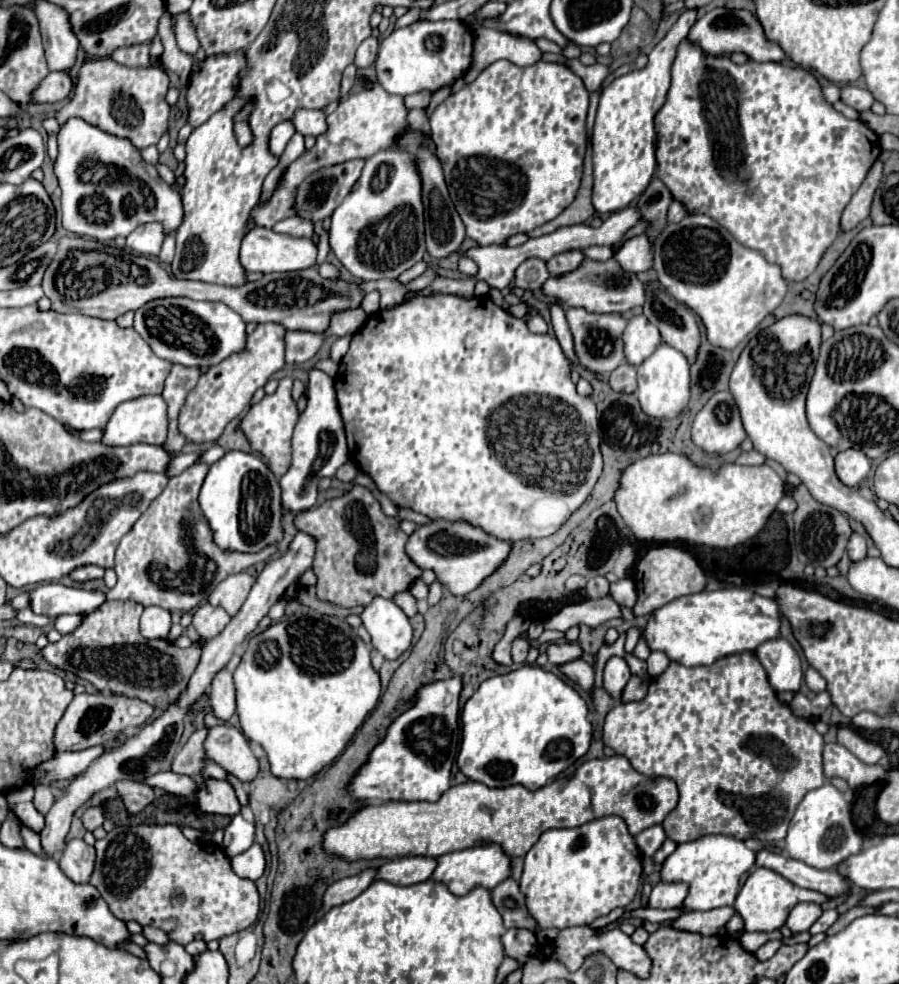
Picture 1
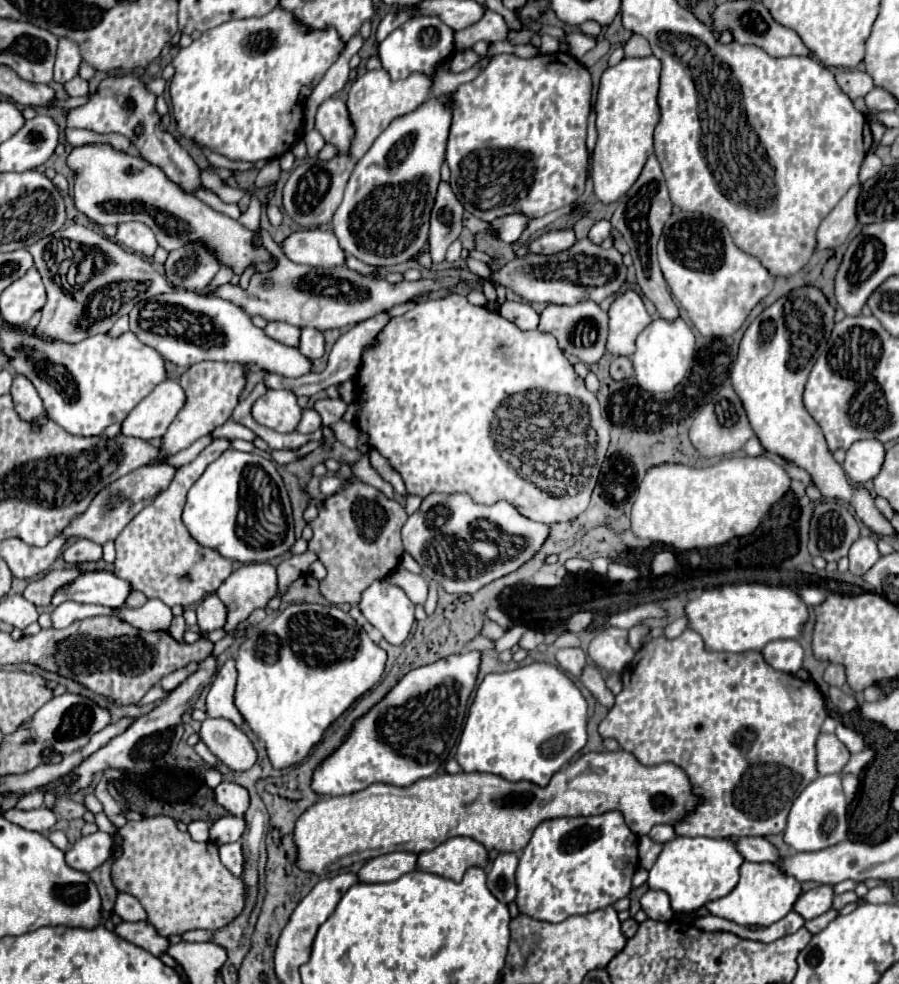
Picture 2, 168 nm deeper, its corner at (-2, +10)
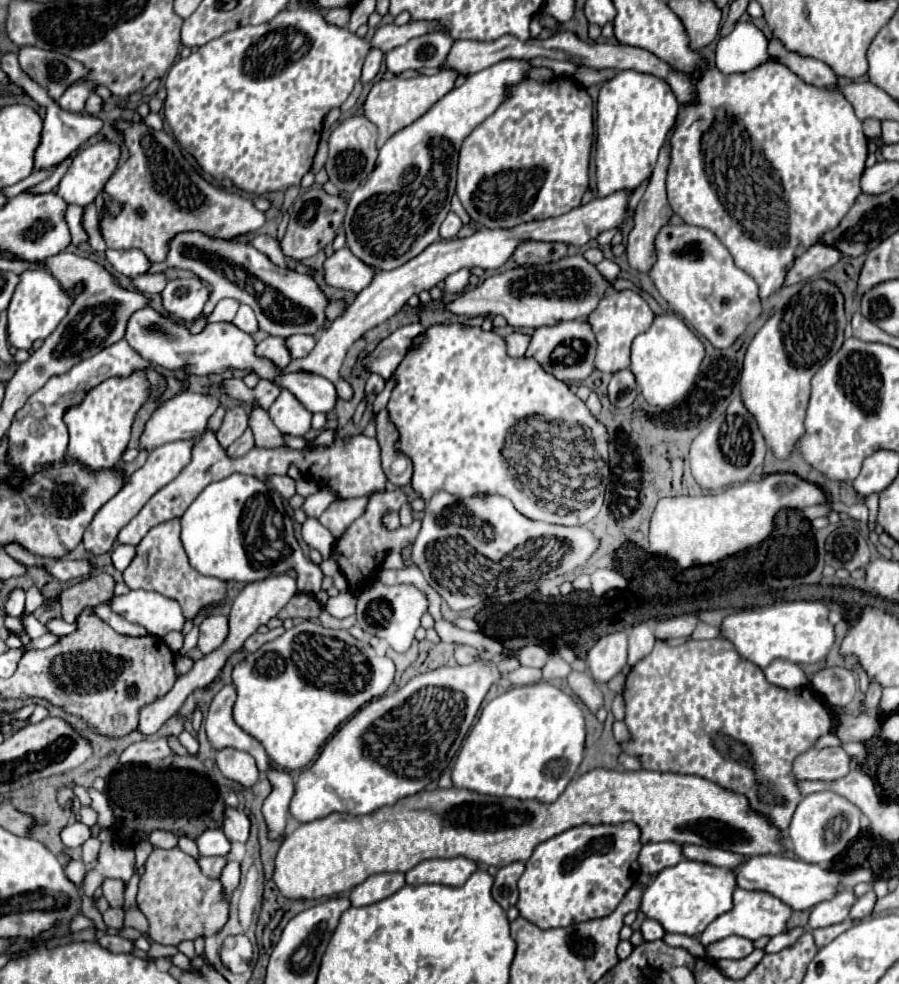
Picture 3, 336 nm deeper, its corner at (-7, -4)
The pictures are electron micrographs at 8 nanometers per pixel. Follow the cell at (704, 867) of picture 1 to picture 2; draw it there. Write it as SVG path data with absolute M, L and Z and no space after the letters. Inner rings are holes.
M675 837L665 843L661 855L649 871L647 885L651 889L663 889L671 897L673 913L689 913L703 907L709 901L721 899L739 881L739 867L743 855L739 853L735 839L711 839L711 837Z

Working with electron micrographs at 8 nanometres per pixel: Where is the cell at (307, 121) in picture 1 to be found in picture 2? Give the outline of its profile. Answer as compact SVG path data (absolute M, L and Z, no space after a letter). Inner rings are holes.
M331 97L319 105L315 115L315 129L323 135L327 143L333 143L341 155L349 155L353 127L349 121L347 107L341 99Z

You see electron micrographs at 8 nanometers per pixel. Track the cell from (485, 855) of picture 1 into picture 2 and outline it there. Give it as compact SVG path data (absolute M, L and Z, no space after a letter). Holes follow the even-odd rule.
M451 837L433 851L419 853L417 869L461 881L469 867L487 867L489 851L471 837Z

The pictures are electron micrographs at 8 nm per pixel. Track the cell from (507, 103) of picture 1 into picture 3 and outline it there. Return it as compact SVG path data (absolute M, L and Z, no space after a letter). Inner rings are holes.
M552 79L548 83L538 83L538 81L522 81L516 87L508 89L508 97L506 101L496 109L494 115L490 115L488 119L484 119L484 123L480 123L462 143L460 149L460 163L458 163L458 197L464 205L464 209L468 211L468 215L472 217L474 223L484 225L488 229L510 229L516 227L520 223L528 223L528 221L538 221L538 219L550 219L550 217L558 217L568 213L570 209L578 207L582 201L582 195L588 189L588 161L590 161L590 149L592 149L592 139L594 139L594 121L592 121L592 99L586 93L586 89L568 79Z

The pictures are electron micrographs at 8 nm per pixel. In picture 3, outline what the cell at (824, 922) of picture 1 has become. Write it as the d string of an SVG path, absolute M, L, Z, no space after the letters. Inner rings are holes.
M874 891L864 893L864 895L854 903L854 907L852 907L852 911L850 911L850 917L852 917L852 919L864 919L864 917L868 917L868 915L874 911L876 899L878 899L878 897L876 897Z

